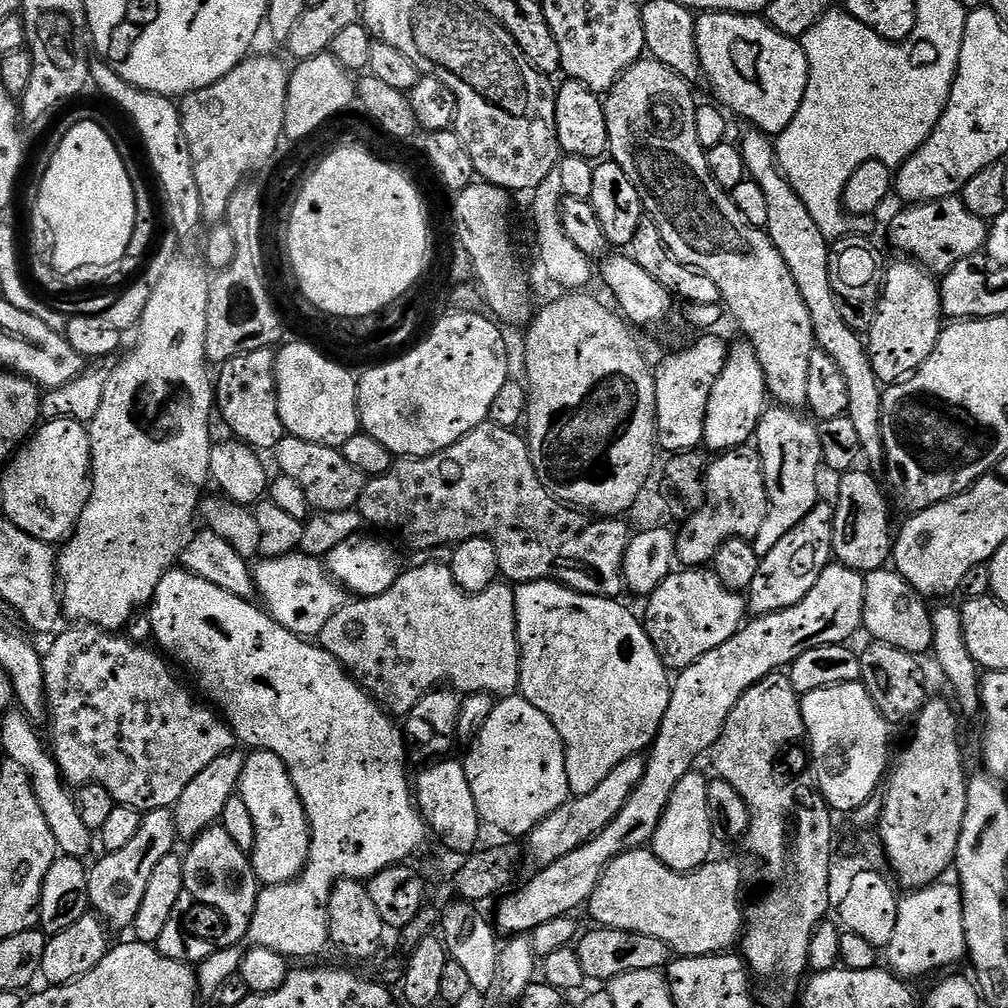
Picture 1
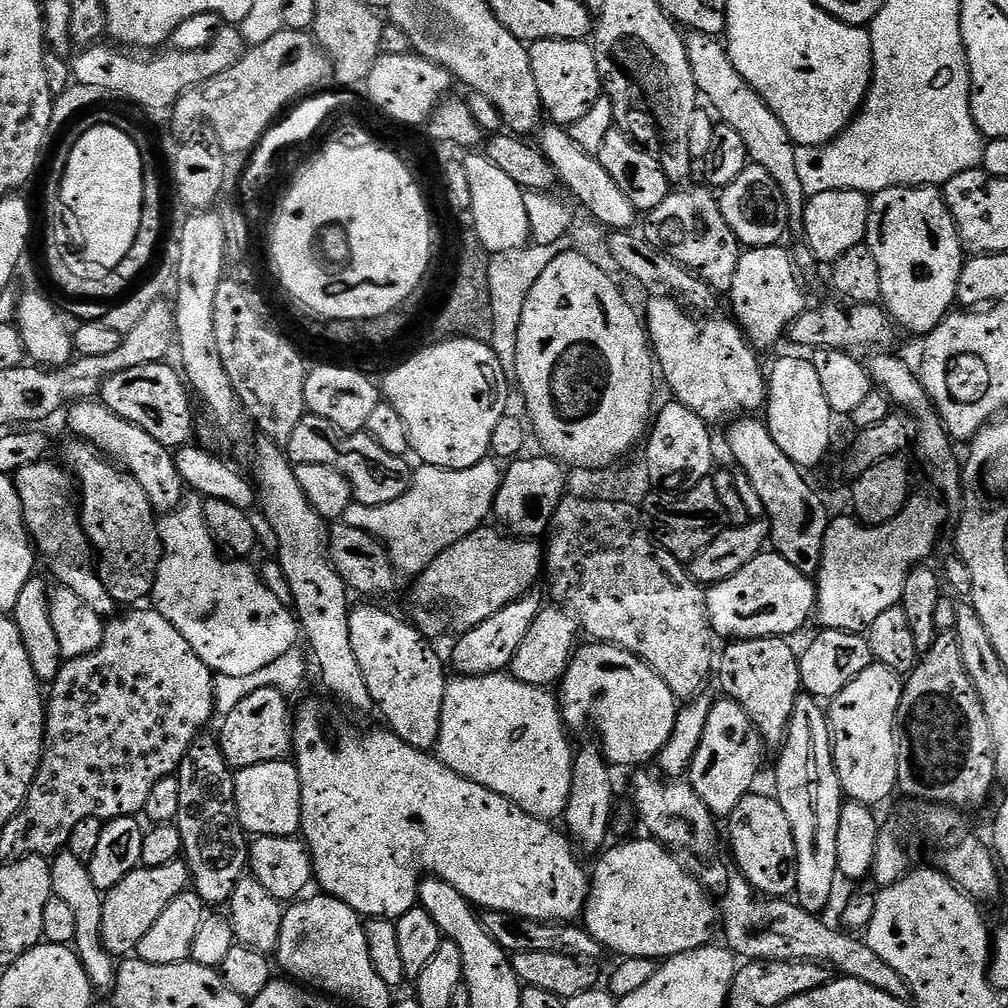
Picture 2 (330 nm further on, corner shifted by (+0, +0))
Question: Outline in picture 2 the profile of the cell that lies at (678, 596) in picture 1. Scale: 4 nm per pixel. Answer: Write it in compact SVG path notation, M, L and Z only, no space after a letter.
M765 550L758 553L753 560L746 562L746 566L742 566L742 570L738 570L738 574L730 574L730 578L726 578L722 582L711 585L704 594L705 612L708 615L708 626L712 629L717 637L725 636L725 641L733 640L761 640L767 636L779 636L781 638L792 638L792 635L803 626L807 620L811 621L814 616L816 607L816 586L815 583L806 574L802 574L798 570L794 570L794 566L790 566L790 562L786 562L786 558L782 558L774 550Z

